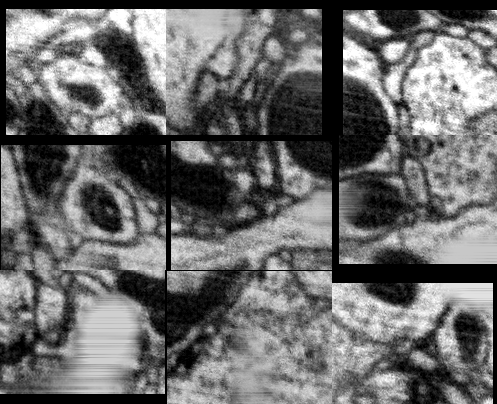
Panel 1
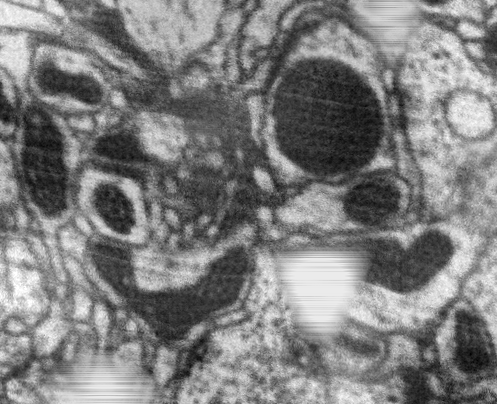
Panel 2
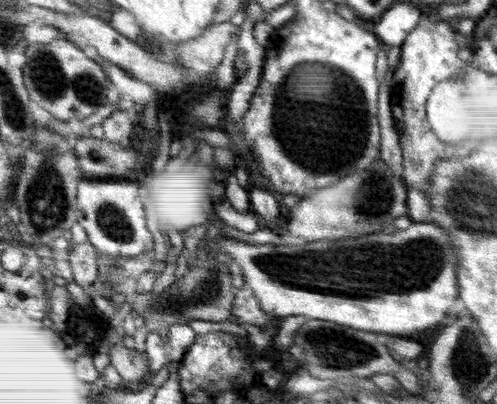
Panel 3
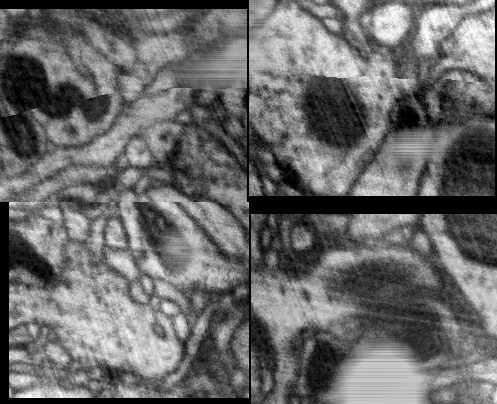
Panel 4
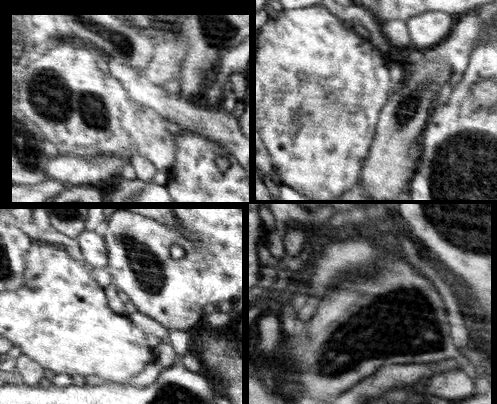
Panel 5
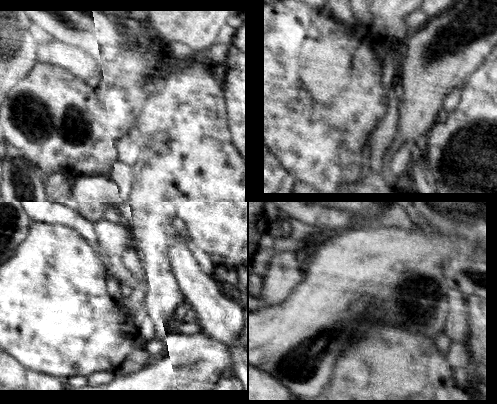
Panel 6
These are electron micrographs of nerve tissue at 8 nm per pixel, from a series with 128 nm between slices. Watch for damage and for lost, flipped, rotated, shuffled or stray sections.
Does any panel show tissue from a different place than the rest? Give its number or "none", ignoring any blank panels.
none

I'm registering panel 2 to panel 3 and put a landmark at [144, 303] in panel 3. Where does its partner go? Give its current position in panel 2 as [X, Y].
[151, 305]

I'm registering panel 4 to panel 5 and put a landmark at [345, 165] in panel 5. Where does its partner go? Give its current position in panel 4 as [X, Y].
[356, 170]

